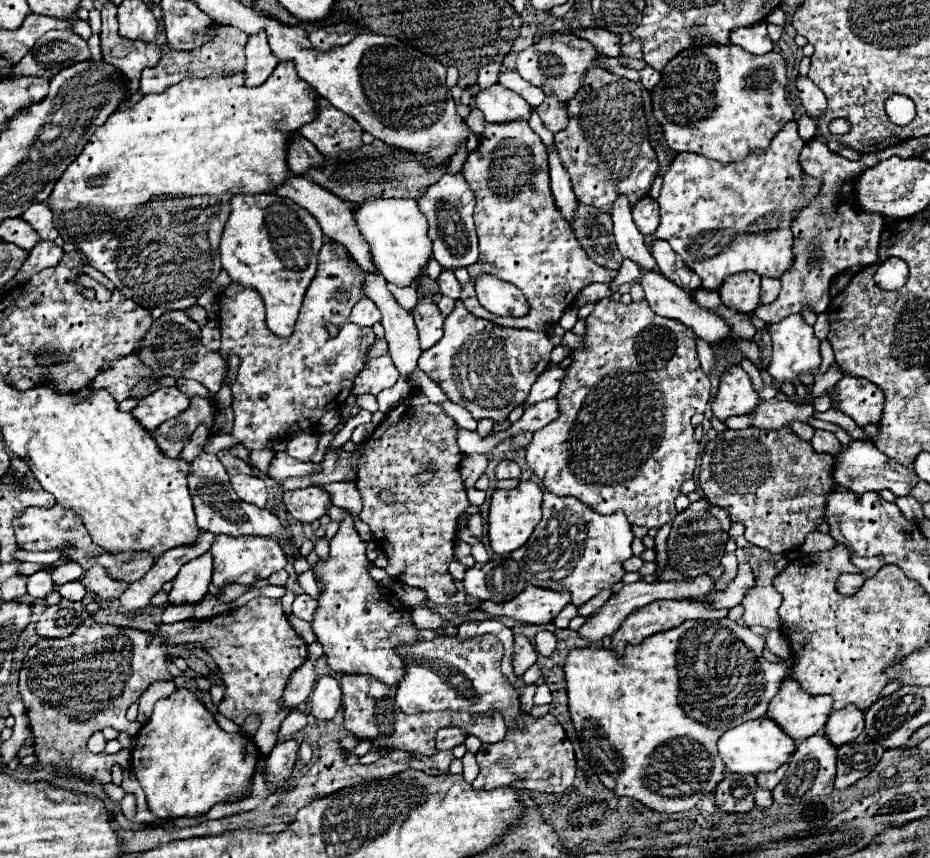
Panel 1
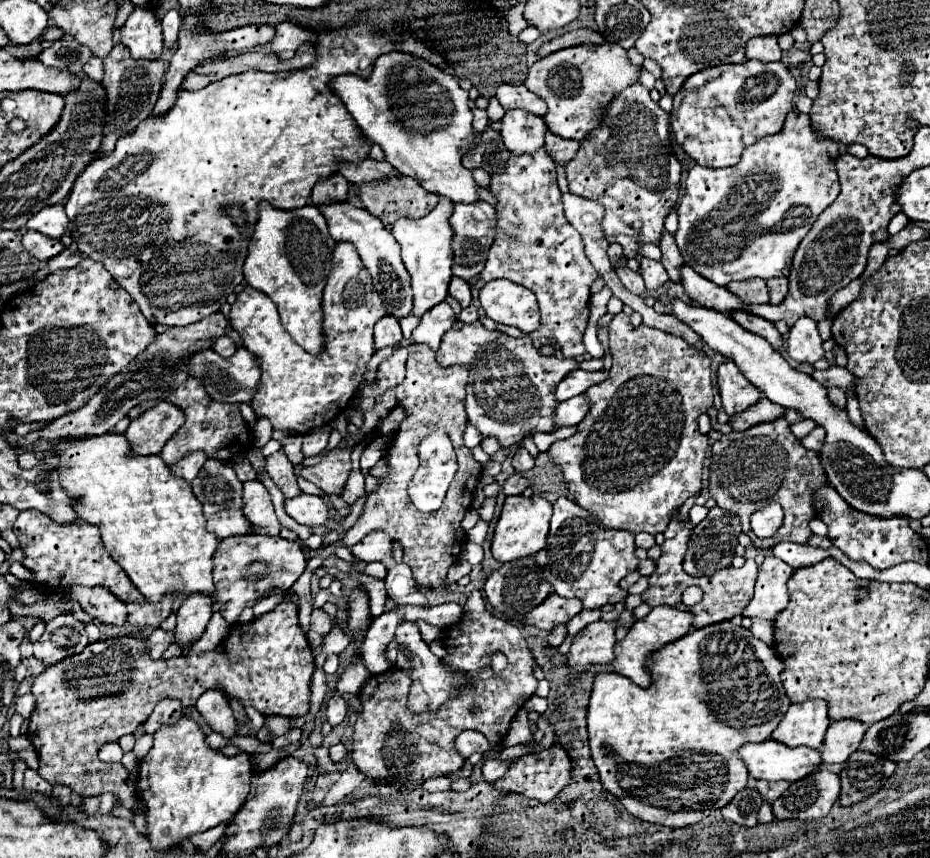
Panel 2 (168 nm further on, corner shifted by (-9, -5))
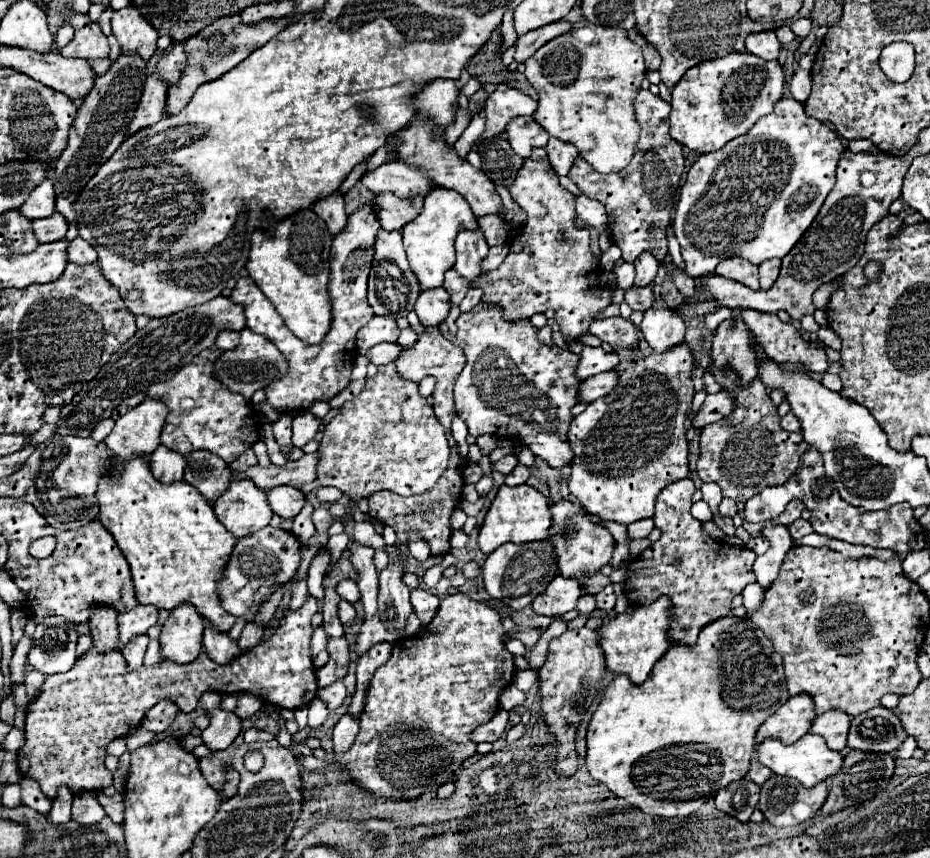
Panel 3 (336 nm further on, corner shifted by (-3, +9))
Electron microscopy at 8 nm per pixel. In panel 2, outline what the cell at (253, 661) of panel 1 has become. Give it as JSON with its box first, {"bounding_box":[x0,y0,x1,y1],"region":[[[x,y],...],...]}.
{"bounding_box":[27,597,315,809],"region":[[[287,597],[273,611],[253,619],[251,623],[233,623],[229,635],[223,639],[221,649],[205,653],[187,653],[171,659],[151,659],[147,653],[147,639],[141,637],[111,637],[105,641],[89,643],[81,653],[63,659],[59,663],[47,665],[43,673],[33,681],[31,693],[35,697],[35,711],[31,713],[27,737],[39,753],[39,775],[53,783],[71,787],[81,797],[95,797],[101,793],[115,793],[121,805],[133,809],[137,803],[135,789],[125,785],[129,771],[121,763],[103,763],[97,751],[107,741],[117,741],[121,735],[135,733],[137,725],[145,723],[151,715],[155,703],[163,697],[179,699],[185,707],[195,705],[207,689],[227,689],[229,695],[237,697],[245,707],[255,707],[261,715],[283,715],[283,717],[303,717],[309,711],[311,697],[311,675],[315,671],[315,657],[307,643],[307,635],[301,631],[297,621],[297,603]]]}

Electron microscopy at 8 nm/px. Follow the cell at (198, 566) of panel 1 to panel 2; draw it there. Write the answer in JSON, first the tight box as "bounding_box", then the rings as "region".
{"bounding_box":[175,593,213,645],"region":[[[193,593],[183,599],[183,605],[177,611],[177,637],[175,641],[181,645],[189,645],[199,639],[205,631],[213,613],[213,597],[205,593]]]}

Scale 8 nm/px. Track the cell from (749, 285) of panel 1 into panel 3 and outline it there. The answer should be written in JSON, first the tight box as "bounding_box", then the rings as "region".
{"bounding_box":[715,257,759,289],"region":[[[731,257],[731,259],[721,261],[717,265],[717,269],[715,269],[715,275],[739,281],[739,283],[751,287],[751,289],[759,289],[757,265],[753,265],[753,263],[745,261],[745,259],[739,259],[739,257]]]}

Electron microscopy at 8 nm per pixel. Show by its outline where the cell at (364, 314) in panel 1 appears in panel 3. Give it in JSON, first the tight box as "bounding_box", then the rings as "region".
{"bounding_box":[357,317,401,355],"region":[[[373,317],[359,333],[357,333],[357,351],[363,355],[377,343],[397,343],[401,329],[397,327],[393,317]]]}

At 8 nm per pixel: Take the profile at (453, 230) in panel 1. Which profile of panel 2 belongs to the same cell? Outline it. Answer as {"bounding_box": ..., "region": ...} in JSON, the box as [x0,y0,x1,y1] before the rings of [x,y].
{"bounding_box":[449,201,495,281],"region":[[[485,201],[453,203],[449,225],[453,227],[453,275],[469,281],[471,277],[477,277],[487,263],[491,239],[495,237],[495,211]]]}

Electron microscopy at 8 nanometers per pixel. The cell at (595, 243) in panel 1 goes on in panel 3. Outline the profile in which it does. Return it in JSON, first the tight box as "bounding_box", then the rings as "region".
{"bounding_box":[625,287,655,311],"region":[[[631,287],[627,289],[625,293],[625,303],[633,309],[633,311],[647,311],[653,307],[655,303],[655,295],[653,295],[653,289],[637,289],[637,287]]]}

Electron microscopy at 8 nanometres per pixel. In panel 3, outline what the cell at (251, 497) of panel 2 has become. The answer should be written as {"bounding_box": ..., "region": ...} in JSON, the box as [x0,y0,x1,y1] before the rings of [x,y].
{"bounding_box":[213,481,273,537],"region":[[[233,481],[229,489],[213,503],[217,519],[235,537],[251,535],[269,525],[273,511],[265,501],[267,493],[251,481]]]}

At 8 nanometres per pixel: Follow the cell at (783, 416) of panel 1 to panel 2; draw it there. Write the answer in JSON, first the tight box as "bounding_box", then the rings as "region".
{"bounding_box":[729,397,785,431],"region":[[[763,397],[763,399],[759,399],[759,403],[749,407],[747,411],[731,417],[729,423],[735,431],[745,431],[745,429],[759,425],[759,423],[771,423],[783,415],[785,415],[785,407],[771,403],[767,397]]]}

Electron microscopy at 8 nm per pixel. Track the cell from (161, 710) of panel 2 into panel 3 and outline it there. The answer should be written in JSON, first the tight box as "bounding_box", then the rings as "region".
{"bounding_box":[141,701,179,733],"region":[[[159,701],[159,705],[149,711],[149,717],[145,717],[141,727],[149,729],[153,733],[163,733],[171,725],[171,721],[175,719],[177,711],[179,709],[175,705],[171,705],[171,701]]]}

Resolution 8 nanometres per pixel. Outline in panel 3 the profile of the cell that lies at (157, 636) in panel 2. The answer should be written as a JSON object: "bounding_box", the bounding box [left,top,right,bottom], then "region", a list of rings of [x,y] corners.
{"bounding_box":[123,637,149,669],"region":[[[139,637],[137,641],[131,641],[129,645],[123,645],[123,657],[125,657],[125,663],[129,669],[139,669],[143,665],[143,657],[145,657],[145,651],[147,651],[147,643],[149,643],[149,637]]]}

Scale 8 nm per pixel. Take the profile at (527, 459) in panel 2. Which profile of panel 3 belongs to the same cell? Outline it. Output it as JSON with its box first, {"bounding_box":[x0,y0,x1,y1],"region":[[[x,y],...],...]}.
{"bounding_box":[493,455,517,475],"region":[[[505,455],[505,457],[499,459],[497,463],[493,463],[493,471],[499,471],[499,473],[503,473],[503,475],[509,475],[515,465],[517,465],[517,457],[515,457],[515,455]]]}

